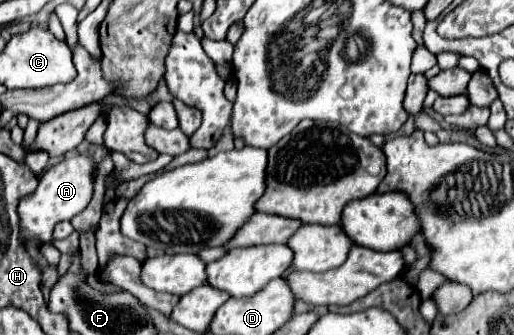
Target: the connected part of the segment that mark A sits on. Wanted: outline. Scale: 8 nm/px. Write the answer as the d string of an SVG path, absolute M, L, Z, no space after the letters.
M70 157L60 161L60 165L50 167L42 173L38 189L24 197L18 205L20 221L22 221L22 237L28 241L32 237L42 239L42 242L50 242L53 238L52 229L60 221L70 221L74 215L86 209L86 205L92 199L94 193L94 171L96 163L90 157Z

